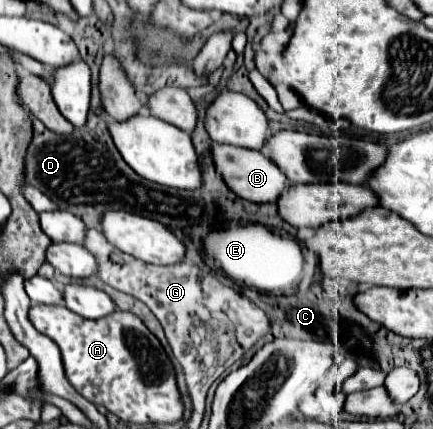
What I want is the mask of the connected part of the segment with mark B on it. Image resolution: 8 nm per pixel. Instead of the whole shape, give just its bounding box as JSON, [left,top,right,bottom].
[213,142,287,202]

